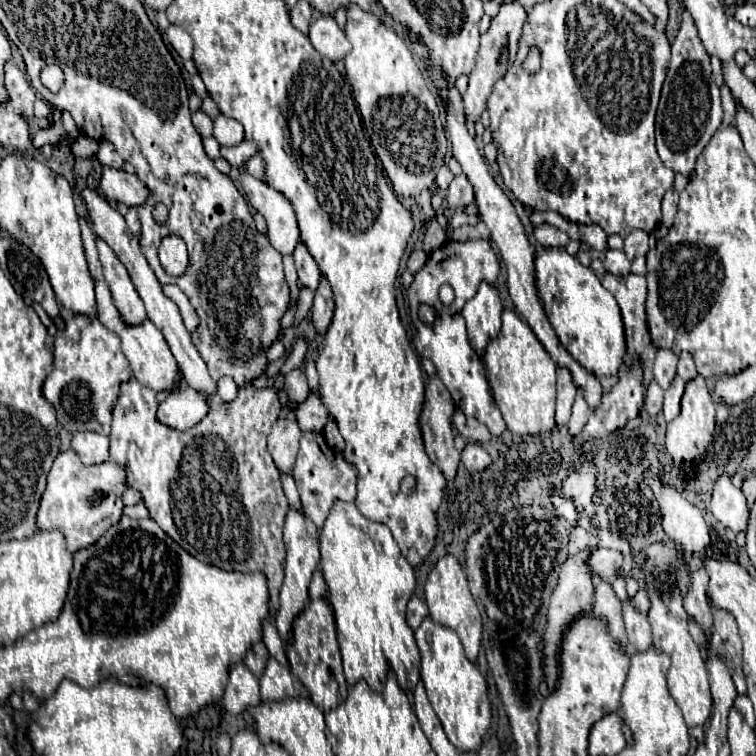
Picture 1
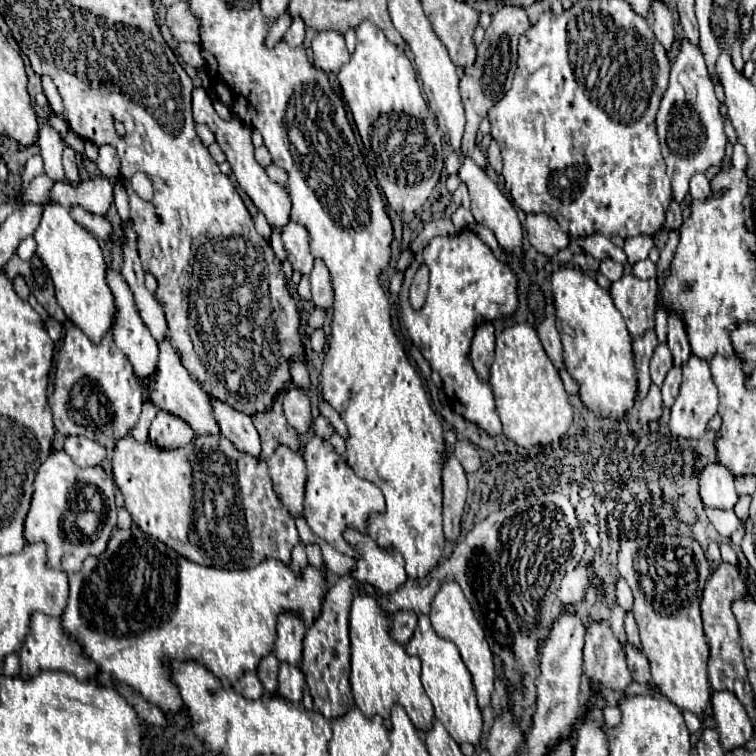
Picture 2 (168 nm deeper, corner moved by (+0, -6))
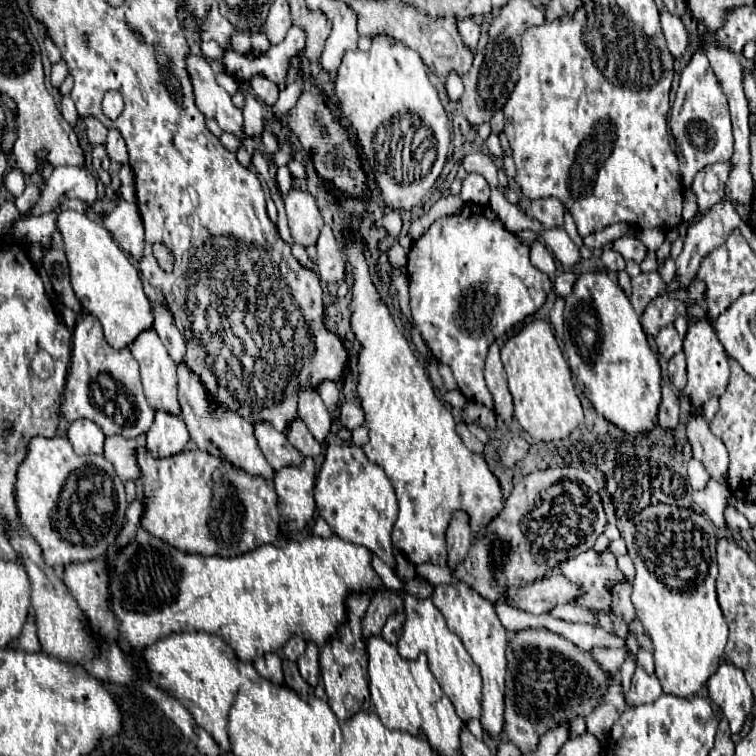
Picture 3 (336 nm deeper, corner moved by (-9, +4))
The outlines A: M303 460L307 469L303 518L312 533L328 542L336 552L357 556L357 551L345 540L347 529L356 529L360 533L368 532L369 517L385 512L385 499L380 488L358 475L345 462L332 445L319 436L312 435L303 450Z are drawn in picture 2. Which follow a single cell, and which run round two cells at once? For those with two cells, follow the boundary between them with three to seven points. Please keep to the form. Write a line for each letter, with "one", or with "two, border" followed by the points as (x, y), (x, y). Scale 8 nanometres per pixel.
A: one

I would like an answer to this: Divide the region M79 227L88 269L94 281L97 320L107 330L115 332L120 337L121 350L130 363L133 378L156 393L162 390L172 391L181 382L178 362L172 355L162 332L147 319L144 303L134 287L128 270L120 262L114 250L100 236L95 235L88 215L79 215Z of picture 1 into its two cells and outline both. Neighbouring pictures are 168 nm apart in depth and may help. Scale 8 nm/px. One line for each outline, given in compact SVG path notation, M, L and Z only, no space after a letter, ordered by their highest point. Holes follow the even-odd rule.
M79 215L79 227L88 269L92 281L94 281L97 320L99 320L107 330L115 332L116 335L120 337L121 350L130 363L133 378L136 378L140 384L147 386L147 388L154 390L156 393L160 393L162 390L172 391L172 389L176 388L178 383L181 382L179 379L179 365L174 355L172 355L172 351L170 351L164 339L164 335L152 324L152 321L148 319L136 325L126 324L126 322L122 320L122 316L120 316L120 312L118 312L118 308L116 308L114 304L112 294L104 278L101 262L99 260L99 253L96 247L96 235L91 227L91 223L89 223L88 215Z
M96 236L95 241L106 284L122 320L126 324L141 324L143 320L147 320L147 313L128 270L100 236Z

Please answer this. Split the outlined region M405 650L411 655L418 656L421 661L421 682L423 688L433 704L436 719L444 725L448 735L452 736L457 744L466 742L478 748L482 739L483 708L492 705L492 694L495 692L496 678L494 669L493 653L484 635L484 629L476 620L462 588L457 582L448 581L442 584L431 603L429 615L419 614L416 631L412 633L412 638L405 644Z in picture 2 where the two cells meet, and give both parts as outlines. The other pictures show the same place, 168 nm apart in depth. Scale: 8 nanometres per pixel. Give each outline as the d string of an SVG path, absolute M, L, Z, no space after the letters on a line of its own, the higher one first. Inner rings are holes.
M448 581L442 584L442 587L440 587L432 600L429 619L436 634L440 638L452 641L458 648L460 657L462 657L466 668L472 675L478 709L482 711L486 706L492 705L491 695L495 692L494 678L496 678L493 653L486 640L486 635L484 635L484 629L476 620L472 607L457 582Z
M419 614L416 631L405 644L405 650L411 655L418 656L421 661L421 682L433 704L436 719L444 725L448 735L457 744L466 742L478 748L482 739L483 716L478 709L477 696L472 681L472 675L464 664L460 652L450 640L440 638L432 628L429 615Z

